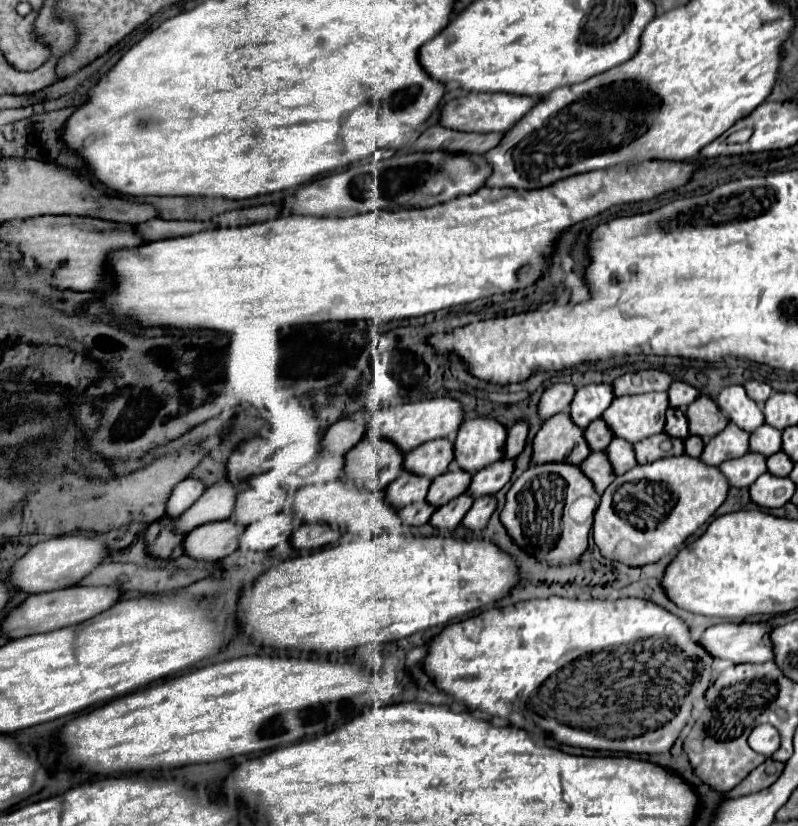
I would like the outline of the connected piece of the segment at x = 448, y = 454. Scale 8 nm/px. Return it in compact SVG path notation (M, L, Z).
M435 438L407 452L403 468L419 476L435 478L447 472L451 462L453 462L453 440Z

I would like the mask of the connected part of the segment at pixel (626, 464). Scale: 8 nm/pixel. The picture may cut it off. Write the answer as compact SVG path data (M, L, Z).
M613 438L613 442L607 448L607 454L609 454L609 460L611 460L613 470L615 470L617 476L625 474L627 470L631 470L637 464L633 444L625 442L623 438Z

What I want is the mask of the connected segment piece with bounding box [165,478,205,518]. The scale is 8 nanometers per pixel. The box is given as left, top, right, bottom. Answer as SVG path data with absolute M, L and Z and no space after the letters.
M187 478L183 482L179 482L173 492L171 492L171 498L167 502L167 516L169 518L179 518L189 506L193 506L199 496L205 492L205 484L197 478Z

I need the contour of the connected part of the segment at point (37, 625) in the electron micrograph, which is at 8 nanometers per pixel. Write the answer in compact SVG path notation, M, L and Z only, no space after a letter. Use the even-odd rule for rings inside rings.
M69 586L63 590L53 590L45 594L33 594L29 596L21 606L13 608L7 618L1 624L1 630L11 640L21 636L31 636L39 632L51 632L57 628L73 626L79 622L85 622L101 612L107 612L117 600L121 598L121 590L117 586Z

